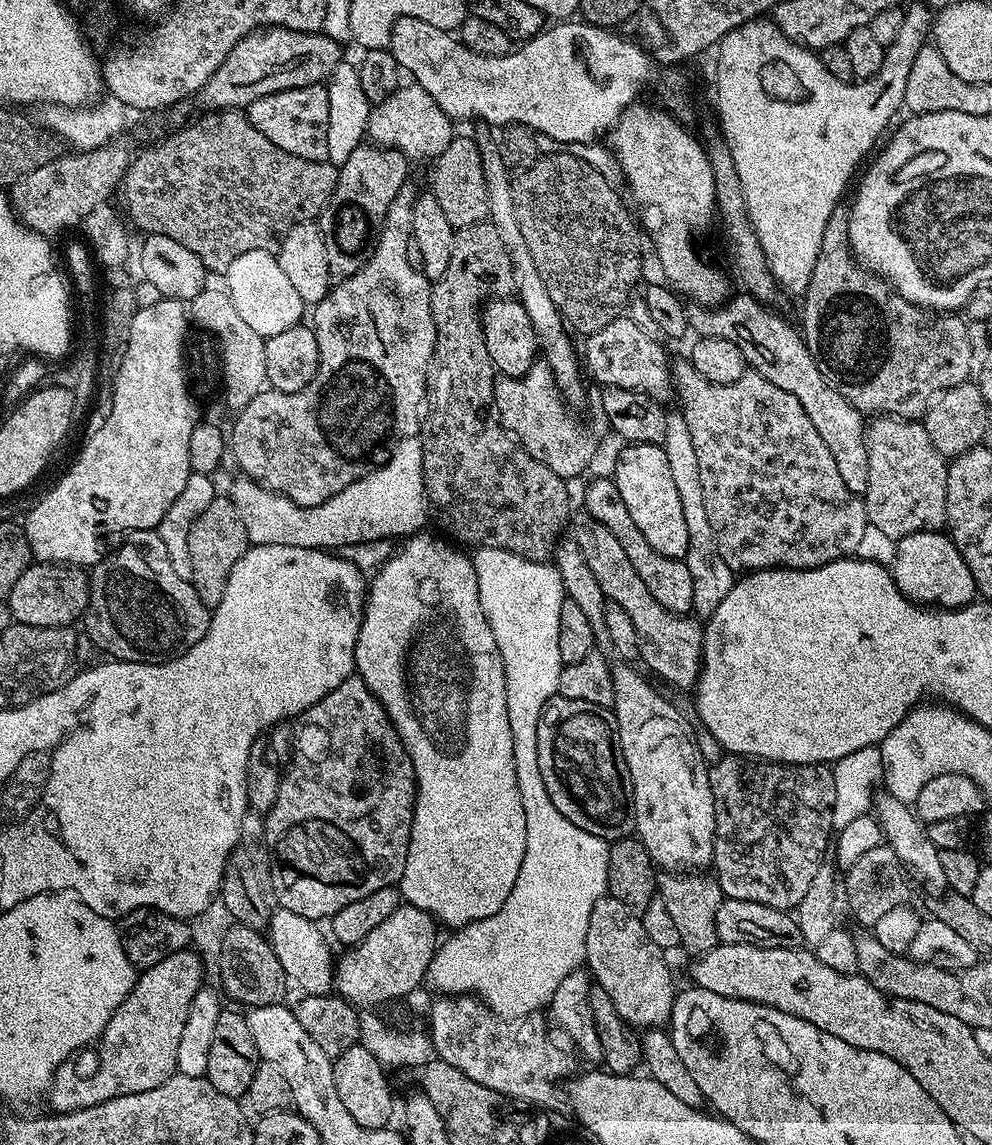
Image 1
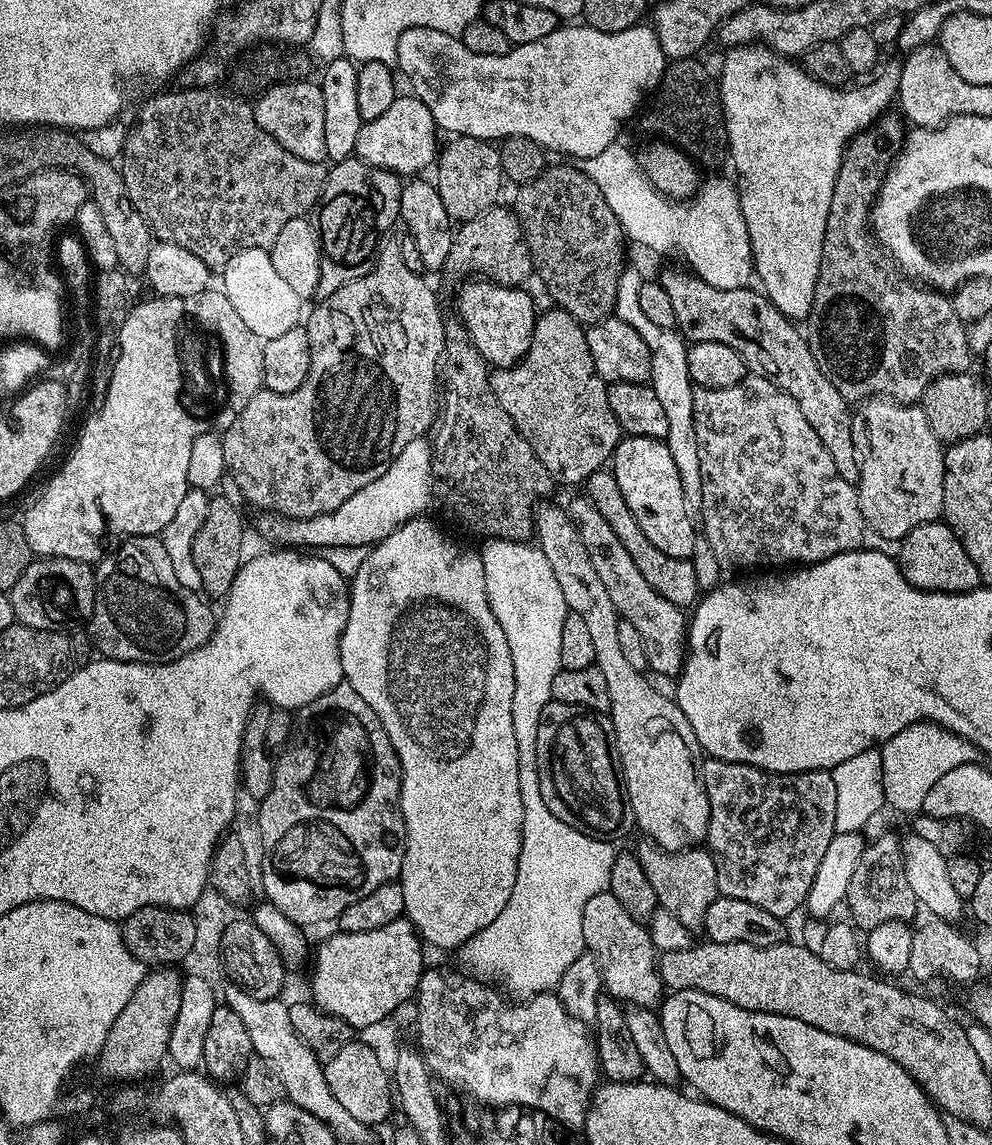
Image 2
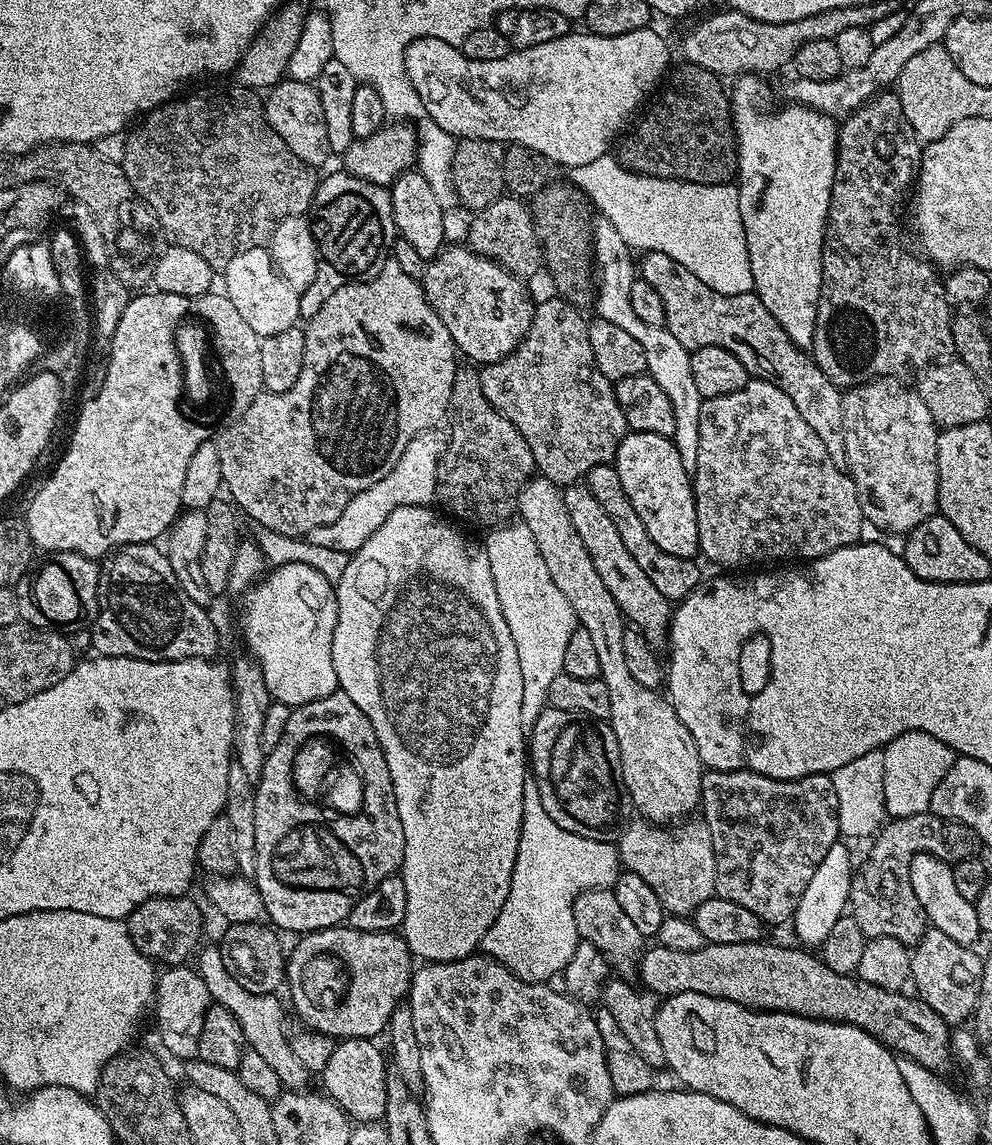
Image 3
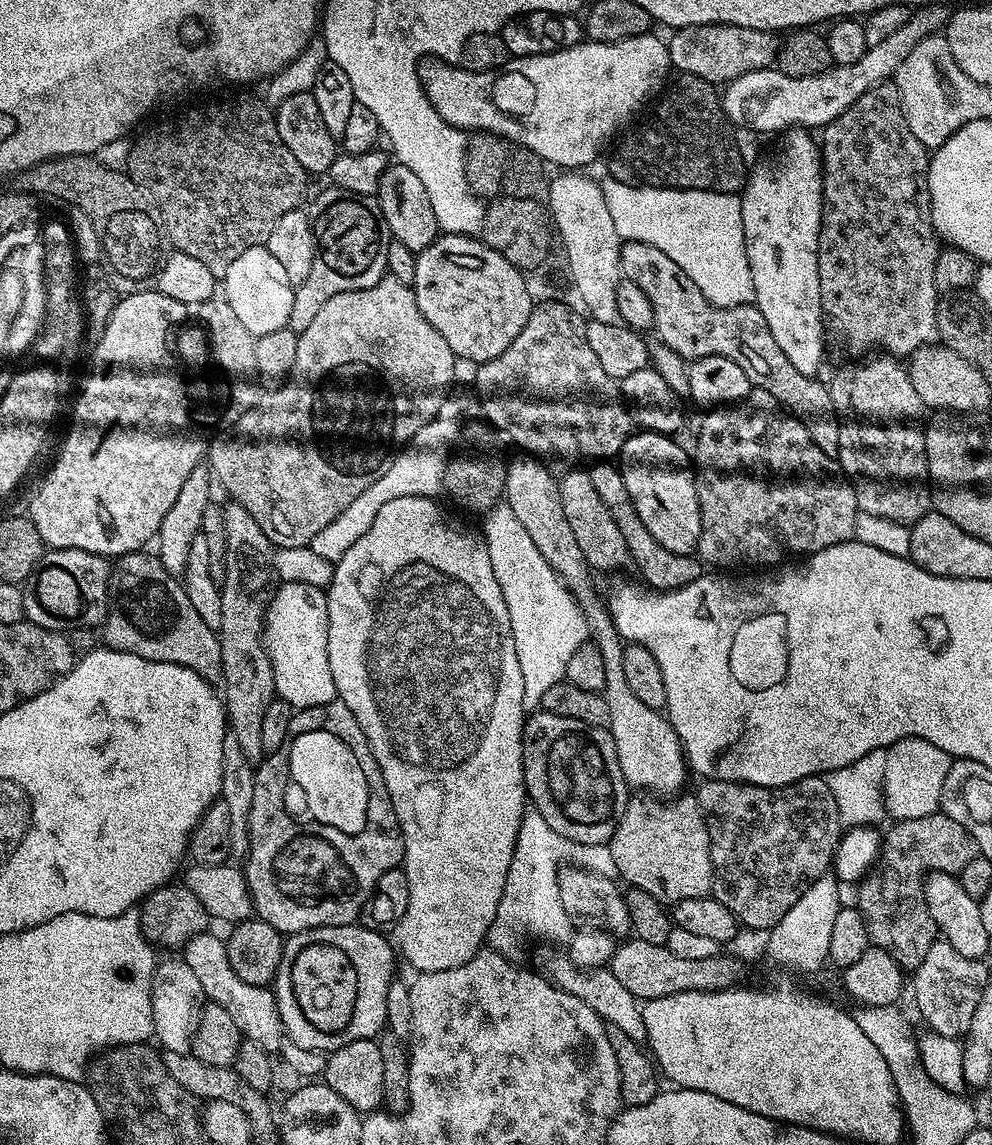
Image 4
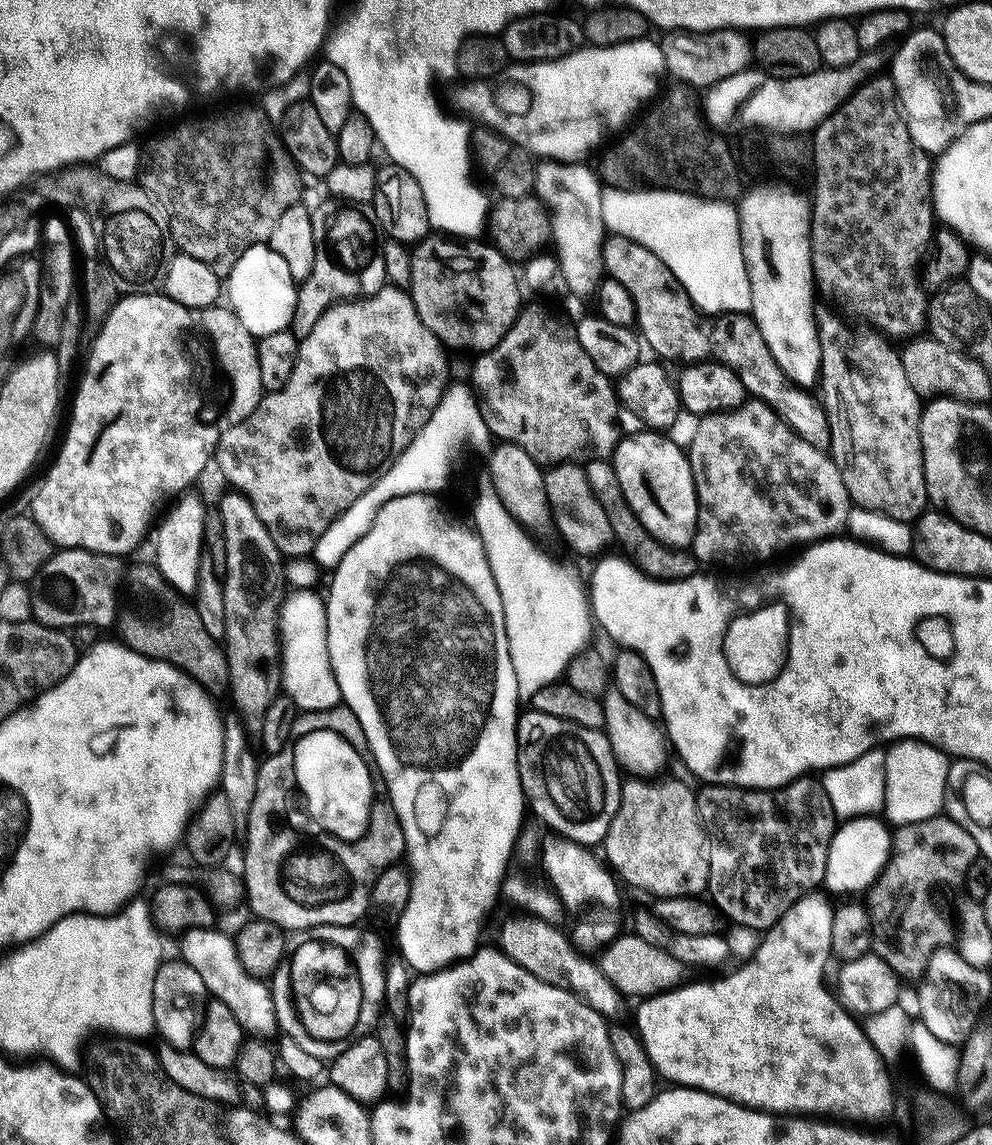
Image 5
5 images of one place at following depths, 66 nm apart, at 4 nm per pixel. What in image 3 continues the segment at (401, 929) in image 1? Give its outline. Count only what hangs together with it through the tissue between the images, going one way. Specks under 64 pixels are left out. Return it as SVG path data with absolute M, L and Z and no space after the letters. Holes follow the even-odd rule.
M337 926L335 928L323 928L321 932L310 932L299 937L296 949L291 949L290 955L286 960L286 984L292 987L294 995L300 999L300 1004L304 1009L300 1016L305 1020L309 1029L323 1033L333 1038L347 1038L349 1040L363 1040L365 1038L376 1038L387 1029L388 1021L396 1007L402 1004L407 997L408 990L412 982L412 973L414 971L414 957L412 951L408 949L408 943L405 942L403 935L396 932L359 932L347 926Z

